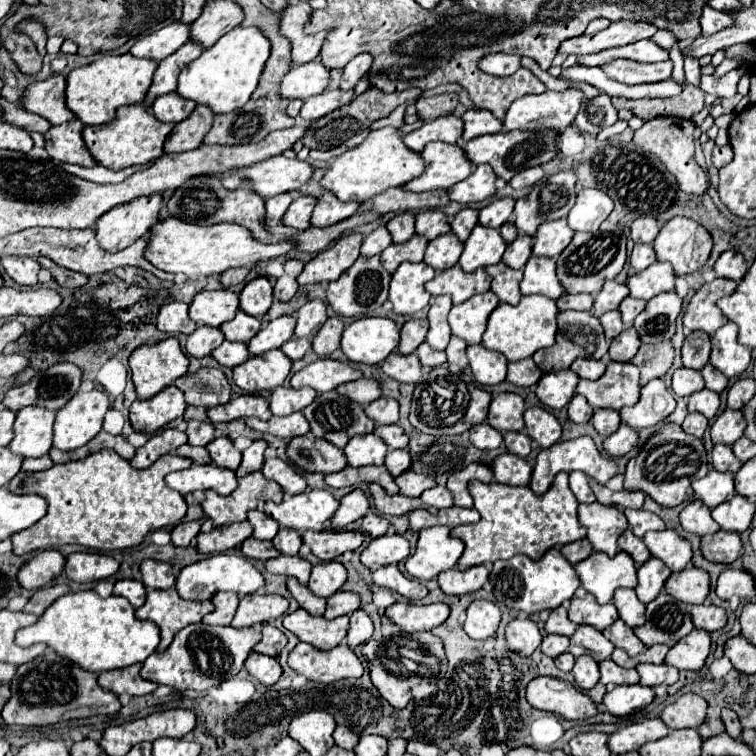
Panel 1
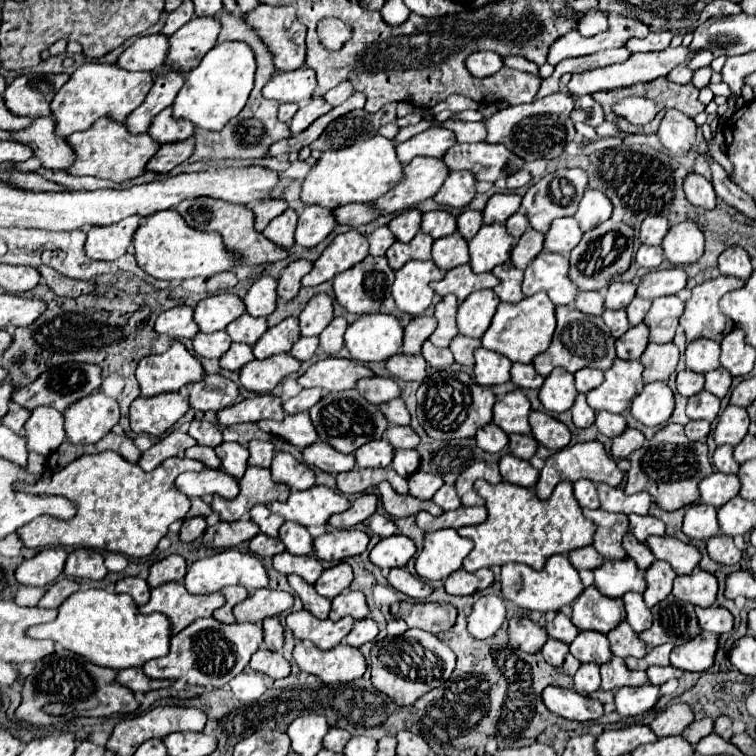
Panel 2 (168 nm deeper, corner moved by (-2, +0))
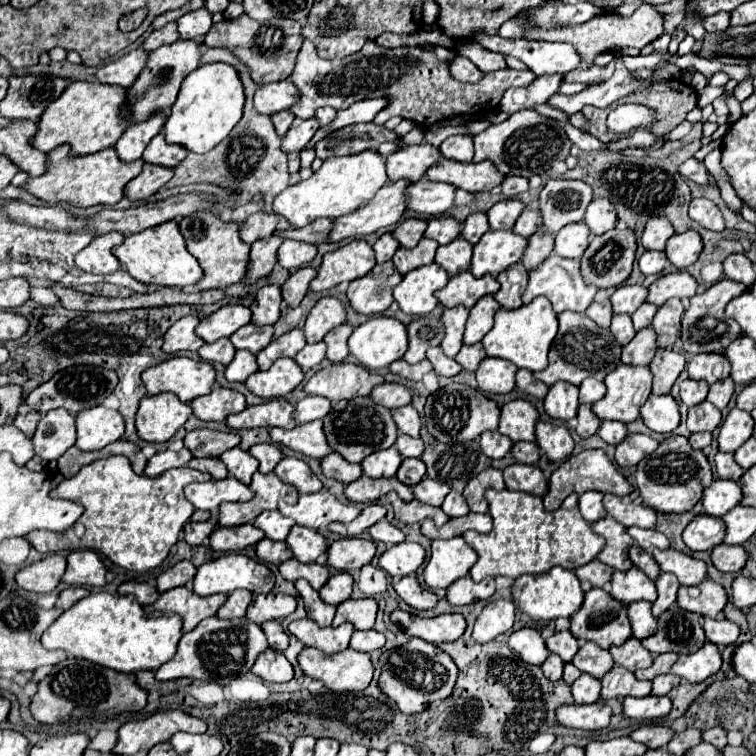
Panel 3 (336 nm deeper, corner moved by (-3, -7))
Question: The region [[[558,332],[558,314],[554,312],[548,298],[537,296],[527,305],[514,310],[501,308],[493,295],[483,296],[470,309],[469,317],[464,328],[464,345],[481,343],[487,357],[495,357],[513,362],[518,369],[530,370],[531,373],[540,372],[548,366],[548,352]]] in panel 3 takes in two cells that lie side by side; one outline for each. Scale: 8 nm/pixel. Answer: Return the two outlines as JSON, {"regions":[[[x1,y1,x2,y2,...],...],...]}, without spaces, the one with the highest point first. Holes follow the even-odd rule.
{"regions":[[[493,295,483,296,470,309,469,317,464,328,464,345,481,343,485,334,494,326,494,315,500,304]],[[537,296,527,305,514,310,499,307,494,315,494,326,485,334,481,345,487,357,513,362,518,369,540,372,548,366,548,352,558,332,558,314,548,298]]]}

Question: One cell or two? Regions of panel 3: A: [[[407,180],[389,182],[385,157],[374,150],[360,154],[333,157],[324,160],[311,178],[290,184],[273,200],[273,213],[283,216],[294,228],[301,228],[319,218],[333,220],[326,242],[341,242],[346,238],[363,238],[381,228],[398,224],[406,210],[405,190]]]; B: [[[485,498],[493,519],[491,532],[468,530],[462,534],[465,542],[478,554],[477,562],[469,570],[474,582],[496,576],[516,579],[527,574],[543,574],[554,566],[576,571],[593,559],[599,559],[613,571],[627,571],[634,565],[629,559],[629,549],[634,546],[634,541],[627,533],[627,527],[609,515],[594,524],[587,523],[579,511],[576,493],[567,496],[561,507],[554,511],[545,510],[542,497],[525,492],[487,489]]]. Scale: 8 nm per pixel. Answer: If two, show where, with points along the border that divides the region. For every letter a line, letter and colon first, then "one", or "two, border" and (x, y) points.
A: two, border (388, 182), (363, 205), (337, 217), (333, 221)
B: two, border (591, 524), (591, 528), (605, 540), (604, 546), (596, 558)

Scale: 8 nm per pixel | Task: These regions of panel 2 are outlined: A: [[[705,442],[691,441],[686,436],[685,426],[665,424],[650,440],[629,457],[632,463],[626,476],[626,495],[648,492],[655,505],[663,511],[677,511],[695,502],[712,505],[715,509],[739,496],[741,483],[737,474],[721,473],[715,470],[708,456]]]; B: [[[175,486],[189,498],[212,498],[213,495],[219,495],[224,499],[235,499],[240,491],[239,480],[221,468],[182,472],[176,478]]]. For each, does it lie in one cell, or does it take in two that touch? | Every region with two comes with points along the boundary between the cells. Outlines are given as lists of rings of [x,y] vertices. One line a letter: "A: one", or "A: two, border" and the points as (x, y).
A: two, border (714, 469), (698, 484), (699, 501)
B: one

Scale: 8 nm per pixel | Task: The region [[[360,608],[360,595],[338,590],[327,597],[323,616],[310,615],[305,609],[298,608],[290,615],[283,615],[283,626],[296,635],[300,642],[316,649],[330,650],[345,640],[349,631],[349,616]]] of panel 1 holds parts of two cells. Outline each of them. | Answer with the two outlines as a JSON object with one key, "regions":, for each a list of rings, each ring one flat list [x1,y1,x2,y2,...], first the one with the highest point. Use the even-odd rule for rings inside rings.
{"regions":[[[338,590,331,597,327,597,327,607,324,613,325,619,333,620,340,616,351,616,361,608,361,598,357,593]],[[298,608,294,613,283,615,283,626,291,631,300,642,308,643,320,650,336,648,343,642,349,631,349,616,328,620,324,616,310,615,305,609]]]}

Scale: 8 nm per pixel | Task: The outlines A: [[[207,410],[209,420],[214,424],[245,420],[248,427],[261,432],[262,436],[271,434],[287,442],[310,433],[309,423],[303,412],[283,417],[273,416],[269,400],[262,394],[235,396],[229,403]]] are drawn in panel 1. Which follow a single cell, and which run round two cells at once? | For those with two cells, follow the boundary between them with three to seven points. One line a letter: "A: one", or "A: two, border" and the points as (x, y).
A: two, border (273, 416), (263, 420), (258, 416), (251, 415), (245, 420)

